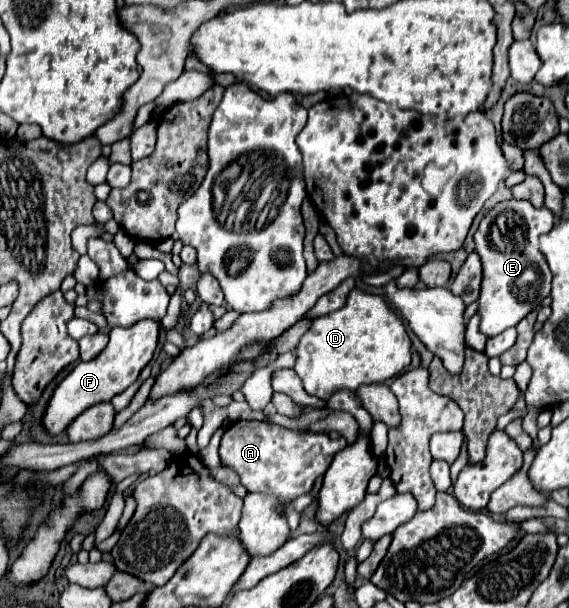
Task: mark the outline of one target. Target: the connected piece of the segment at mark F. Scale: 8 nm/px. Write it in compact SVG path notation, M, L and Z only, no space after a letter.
M140 320L130 328L112 328L108 346L92 360L76 362L76 366L68 372L68 376L54 388L46 410L42 414L42 426L50 436L58 436L68 428L68 424L82 414L86 408L110 402L116 394L124 392L130 384L138 380L142 368L152 360L156 344L158 344L160 322L156 320Z

